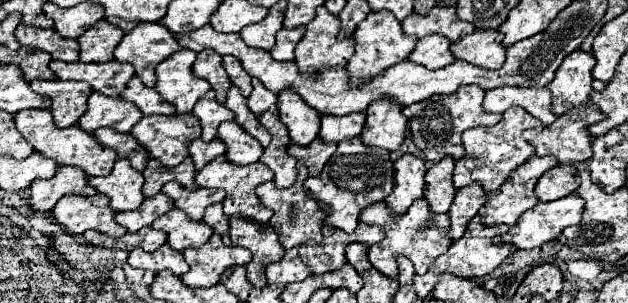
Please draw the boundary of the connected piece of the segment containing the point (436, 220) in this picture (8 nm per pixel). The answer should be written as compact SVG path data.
M425 198L415 200L405 214L395 216L395 218L389 214L389 208L385 206L385 202L377 202L377 204L361 210L359 220L363 224L379 226L385 230L385 238L381 240L381 244L369 248L369 262L373 264L375 270L379 270L387 278L397 278L397 262L395 262L397 256L401 256L401 254L407 256L415 266L415 274L425 274L435 264L435 260L447 252L447 248L451 244L451 238L447 236L449 216L433 214L429 210Z

